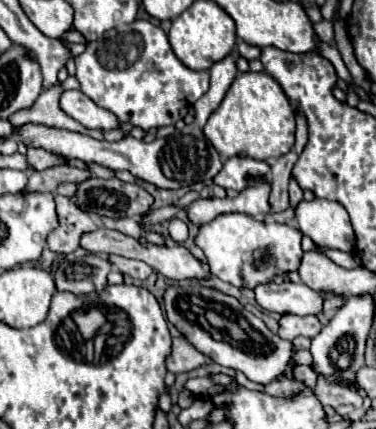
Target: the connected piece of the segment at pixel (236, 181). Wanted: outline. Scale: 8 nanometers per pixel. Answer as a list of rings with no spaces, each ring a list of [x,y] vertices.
[[[229,158],[225,160],[223,168],[219,170],[219,174],[215,176],[215,184],[229,190],[245,190],[247,188],[247,182],[245,182],[245,174],[251,174],[251,176],[265,176],[271,168],[265,164],[265,162],[257,162],[257,160],[251,160],[251,158]]]

